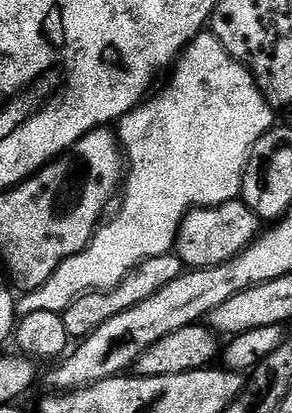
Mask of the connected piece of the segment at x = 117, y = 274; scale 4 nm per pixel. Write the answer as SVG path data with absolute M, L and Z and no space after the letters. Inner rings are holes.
M209 31L199 33L182 50L172 72L174 78L170 85L164 86L158 94L155 92L149 100L117 122L116 136L128 166L124 173L124 192L120 197L122 206L118 214L110 222L107 220L99 224L84 251L64 259L64 263L52 271L48 283L39 289L23 292L17 298L16 309L19 314L36 311L61 314L80 295L116 287L137 265L144 263L144 259L164 255L175 248L178 228L191 209L207 209L241 198L242 176L250 152L269 129L275 128L275 110L260 91L254 76L224 51L221 43Z

